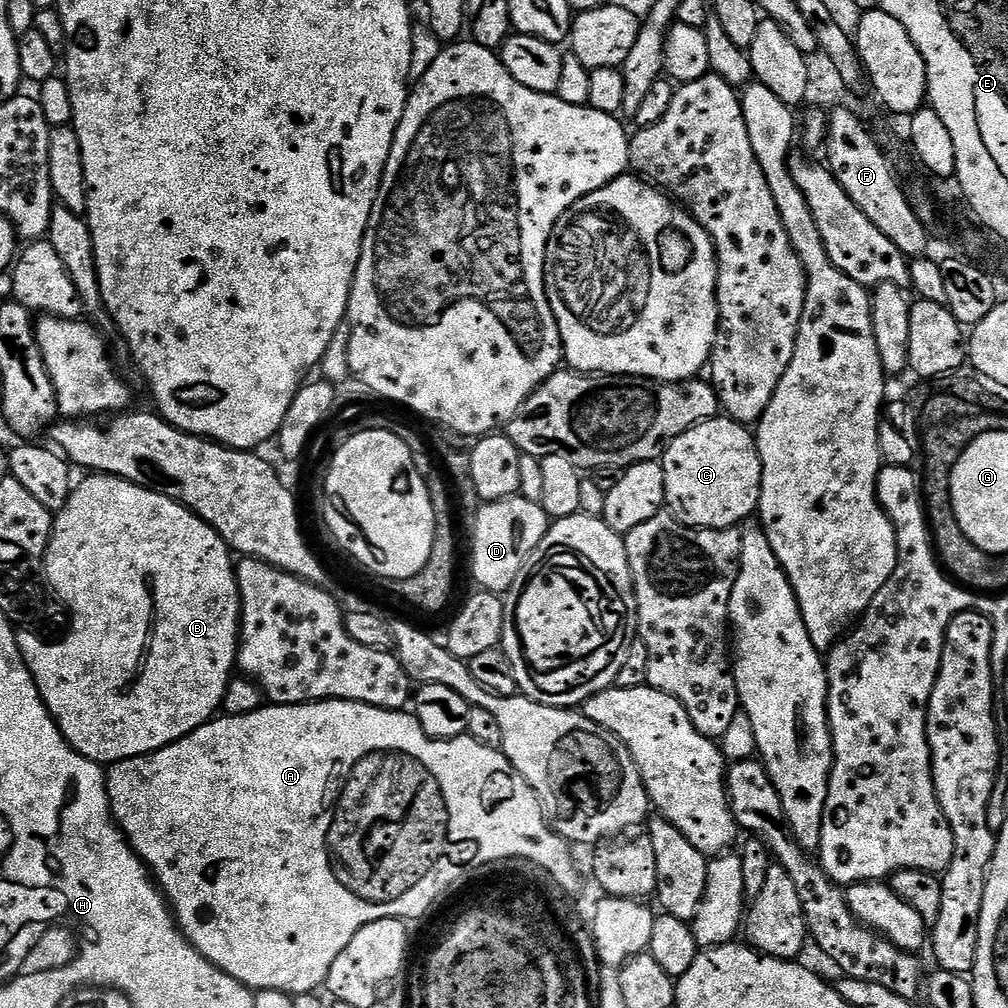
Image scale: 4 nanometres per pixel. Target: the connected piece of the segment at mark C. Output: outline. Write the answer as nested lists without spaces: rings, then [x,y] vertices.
[[[721,414],[714,420],[696,424],[686,434],[674,438],[662,457],[666,494],[664,503],[680,523],[687,528],[735,528],[743,525],[748,516],[760,507],[762,462],[756,448],[756,437],[745,425]]]

